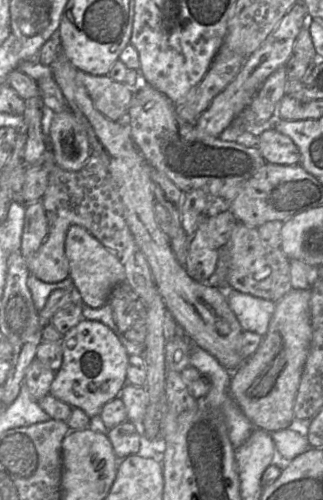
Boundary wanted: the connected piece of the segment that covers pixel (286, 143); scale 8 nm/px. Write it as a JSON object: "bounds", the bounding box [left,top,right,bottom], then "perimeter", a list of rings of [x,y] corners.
{"bounds":[257,128,301,165],"perimeter":[[[273,128],[258,135],[257,148],[270,164],[297,165],[301,162],[301,153],[293,140]]]}

